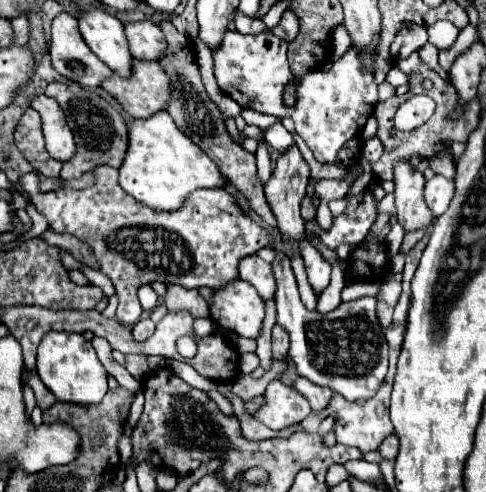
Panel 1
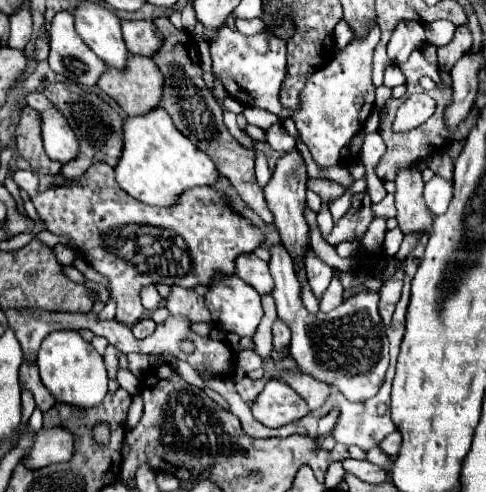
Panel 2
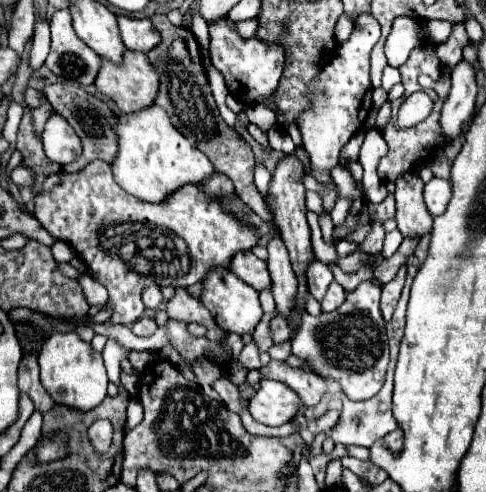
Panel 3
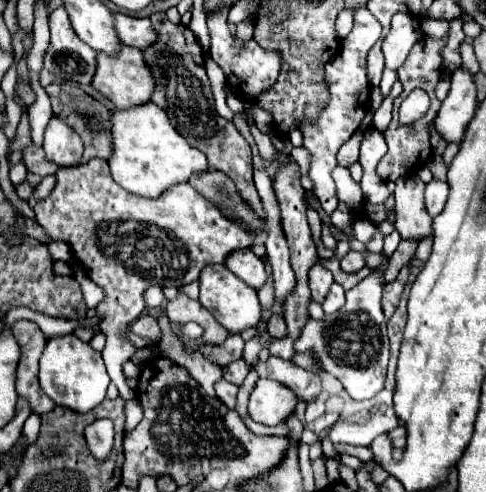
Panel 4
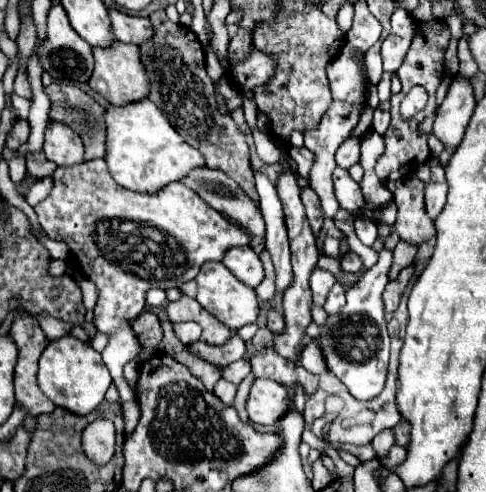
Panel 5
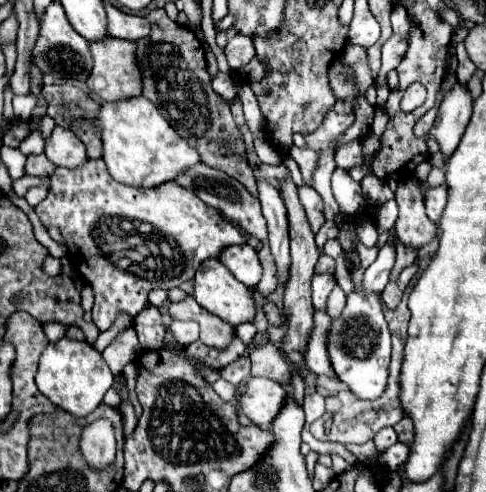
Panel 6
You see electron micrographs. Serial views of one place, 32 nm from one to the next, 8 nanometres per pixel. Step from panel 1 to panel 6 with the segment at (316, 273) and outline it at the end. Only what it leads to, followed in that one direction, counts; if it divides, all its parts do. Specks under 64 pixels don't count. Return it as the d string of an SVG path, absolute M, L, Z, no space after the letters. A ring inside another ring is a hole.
M314 274L312 278L312 302L316 310L326 310L326 302L328 296L332 292L332 288L336 286L336 278L334 274Z

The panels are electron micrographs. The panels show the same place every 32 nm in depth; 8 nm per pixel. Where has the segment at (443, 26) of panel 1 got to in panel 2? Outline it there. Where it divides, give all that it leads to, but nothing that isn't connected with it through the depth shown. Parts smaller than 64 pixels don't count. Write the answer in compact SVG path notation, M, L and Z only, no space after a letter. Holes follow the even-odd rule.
M436 20L425 26L427 42L436 47L445 46L452 40L455 25L448 20Z

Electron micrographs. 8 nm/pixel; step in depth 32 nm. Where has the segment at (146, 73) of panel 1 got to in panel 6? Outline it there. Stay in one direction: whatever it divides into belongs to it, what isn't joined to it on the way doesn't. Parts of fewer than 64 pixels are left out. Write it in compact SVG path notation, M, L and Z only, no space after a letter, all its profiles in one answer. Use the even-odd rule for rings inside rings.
M114 36L90 42L90 54L94 60L94 68L86 80L86 86L96 92L102 100L122 100L128 96L140 94L140 70L136 68L136 46L134 42L120 40Z

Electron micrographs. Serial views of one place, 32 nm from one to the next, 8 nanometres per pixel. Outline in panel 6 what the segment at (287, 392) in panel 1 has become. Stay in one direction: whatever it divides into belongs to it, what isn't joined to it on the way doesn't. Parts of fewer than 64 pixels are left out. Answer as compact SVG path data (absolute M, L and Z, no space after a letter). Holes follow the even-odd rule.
M250 378L244 386L244 392L238 394L236 398L236 410L244 412L254 424L258 424L260 428L268 428L270 422L272 422L272 416L276 416L276 410L280 410L280 404L286 396L286 390L282 384L274 382L274 380L268 380L268 378Z

